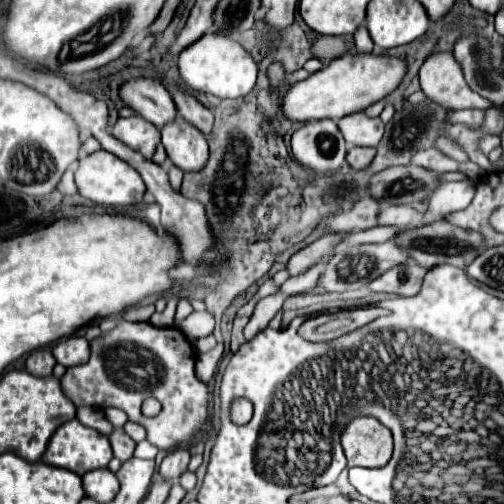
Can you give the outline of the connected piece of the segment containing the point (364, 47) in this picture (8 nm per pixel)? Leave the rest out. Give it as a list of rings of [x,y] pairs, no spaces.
[[[364,25],[358,29],[358,33],[354,33],[354,43],[356,43],[358,51],[372,51],[374,43],[372,43],[372,39],[368,35],[368,29]]]

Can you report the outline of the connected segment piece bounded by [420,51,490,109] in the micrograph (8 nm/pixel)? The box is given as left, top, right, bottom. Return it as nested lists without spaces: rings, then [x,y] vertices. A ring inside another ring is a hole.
[[[450,51],[430,55],[420,67],[420,85],[426,97],[448,109],[488,109],[490,103],[464,81],[460,63]]]

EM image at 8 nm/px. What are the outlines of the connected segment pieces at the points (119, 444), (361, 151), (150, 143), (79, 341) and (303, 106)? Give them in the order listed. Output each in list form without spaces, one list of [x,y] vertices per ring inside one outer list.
[[[114,429],[114,433],[108,437],[114,449],[114,457],[120,461],[126,461],[132,457],[134,453],[134,441],[122,431],[122,429]]]
[[[352,147],[346,155],[346,161],[352,169],[364,169],[374,159],[376,149],[374,147]]]
[[[134,115],[130,119],[118,119],[112,129],[112,135],[116,139],[126,143],[134,151],[142,153],[146,159],[164,163],[164,159],[166,159],[164,147],[162,147],[162,155],[156,155],[156,133],[158,133],[158,147],[160,147],[160,131],[156,131],[154,125],[150,125],[146,119],[138,117],[138,115]]]
[[[66,337],[54,345],[52,353],[60,365],[74,367],[90,359],[90,345],[84,337]]]
[[[344,53],[330,65],[312,73],[308,79],[292,85],[282,99],[282,113],[290,121],[312,119],[340,119],[354,111],[364,111],[372,103],[390,95],[406,75],[406,61],[390,55],[376,53]]]

